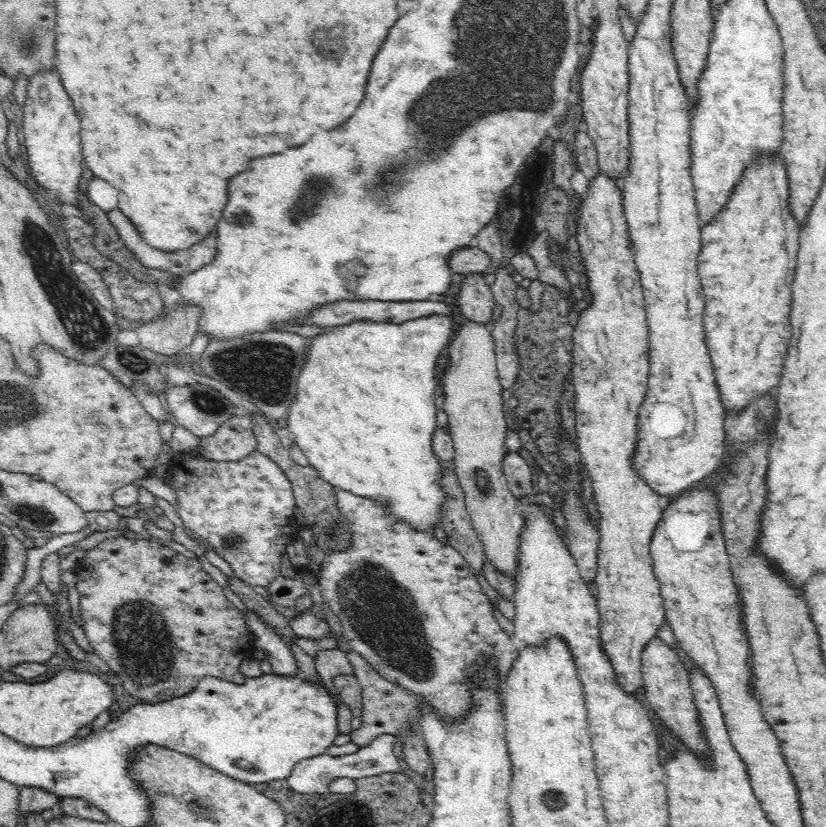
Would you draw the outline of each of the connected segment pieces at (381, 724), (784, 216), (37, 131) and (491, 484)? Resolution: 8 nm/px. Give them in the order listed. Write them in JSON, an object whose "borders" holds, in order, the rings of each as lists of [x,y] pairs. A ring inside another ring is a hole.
{"borders":[[[[350,650],[345,655],[352,663],[353,673],[362,686],[364,699],[363,727],[359,731],[351,733],[352,742],[360,747],[368,746],[380,734],[396,736],[400,735],[408,727],[418,727],[419,708],[416,708],[416,705],[418,705],[418,694],[414,694],[412,690],[407,690],[406,688],[399,688],[398,685],[388,682],[386,678],[378,676],[374,665],[360,653]]],[[[758,158],[752,168],[748,168],[738,184],[738,192],[734,194],[730,208],[718,218],[716,224],[708,224],[702,227],[702,252],[698,254],[698,276],[702,283],[703,298],[706,299],[706,308],[703,313],[704,333],[706,333],[706,346],[708,348],[712,366],[714,367],[715,379],[719,388],[721,403],[729,412],[742,412],[750,400],[758,400],[758,396],[776,394],[774,388],[778,388],[782,364],[786,358],[786,348],[790,348],[790,284],[794,282],[794,268],[798,268],[798,228],[788,212],[788,178],[782,160],[770,162],[770,158]]],[[[49,70],[39,71],[36,75],[29,78],[30,84],[28,84],[28,95],[27,100],[24,106],[24,136],[26,136],[26,141],[21,141],[26,143],[28,146],[28,152],[30,152],[30,160],[32,160],[32,170],[34,170],[34,174],[36,174],[36,178],[38,178],[38,182],[42,184],[42,186],[46,186],[46,188],[54,188],[54,190],[58,190],[60,192],[60,196],[62,196],[62,200],[64,202],[68,202],[68,205],[74,204],[76,202],[76,198],[79,198],[80,194],[76,194],[79,192],[78,184],[80,184],[80,178],[82,178],[82,142],[80,142],[80,132],[82,132],[82,122],[78,120],[78,114],[74,112],[74,102],[70,100],[70,94],[66,92],[66,88],[62,88],[62,80],[58,80],[58,72],[50,72]]],[[[467,320],[463,326],[461,326],[460,330],[458,330],[458,334],[454,336],[454,340],[450,342],[448,348],[448,356],[450,356],[450,366],[448,366],[448,370],[446,370],[446,374],[444,374],[442,384],[442,390],[444,391],[444,411],[448,415],[449,424],[446,428],[449,435],[451,436],[452,442],[454,443],[455,453],[454,458],[451,462],[451,465],[454,466],[457,475],[459,476],[458,483],[461,484],[464,492],[465,492],[465,507],[466,513],[470,515],[470,523],[473,524],[473,528],[478,535],[478,540],[482,541],[482,556],[485,557],[485,566],[486,562],[490,560],[500,571],[504,571],[505,574],[509,576],[513,576],[515,578],[515,588],[516,588],[516,568],[518,568],[518,552],[519,552],[519,542],[522,540],[522,531],[525,527],[524,518],[522,518],[522,512],[518,512],[518,502],[517,498],[512,494],[512,491],[508,488],[507,478],[503,471],[503,459],[509,453],[509,449],[506,447],[506,436],[508,436],[508,430],[510,429],[509,418],[506,413],[506,409],[504,409],[505,396],[502,395],[505,392],[505,388],[500,383],[500,375],[498,375],[498,365],[496,365],[496,341],[494,341],[494,335],[492,335],[492,328],[489,326],[489,323],[480,323],[472,320]]]]}

